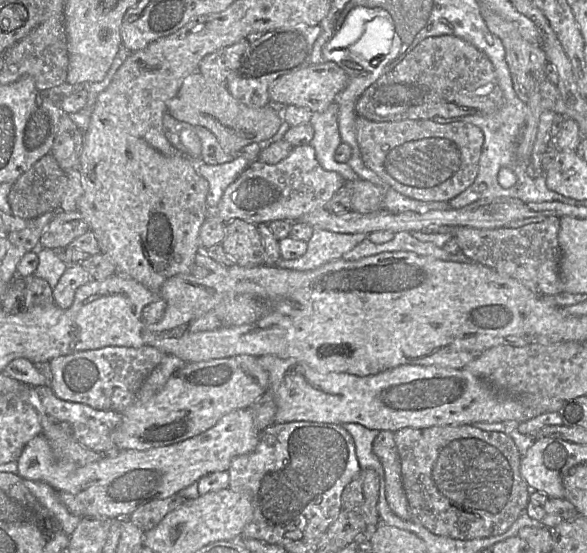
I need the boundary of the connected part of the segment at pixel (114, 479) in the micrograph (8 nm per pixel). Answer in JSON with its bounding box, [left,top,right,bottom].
[17,409,259,518]

